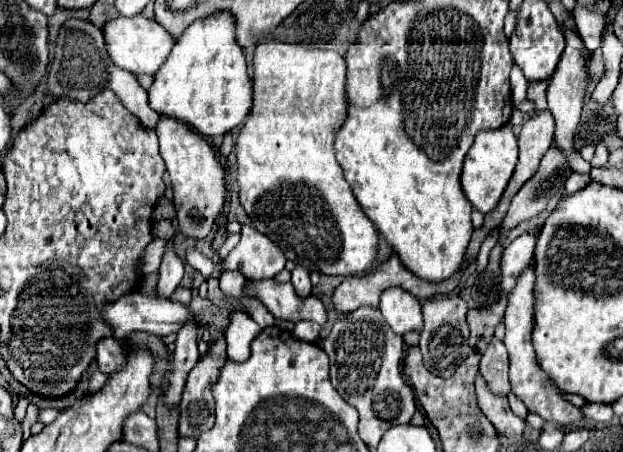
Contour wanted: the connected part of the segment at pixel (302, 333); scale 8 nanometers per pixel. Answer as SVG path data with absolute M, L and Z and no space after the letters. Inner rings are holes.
M300 321L296 323L292 335L296 339L302 339L302 341L314 341L318 335L320 335L320 325L314 325L314 323L306 323L306 321Z

